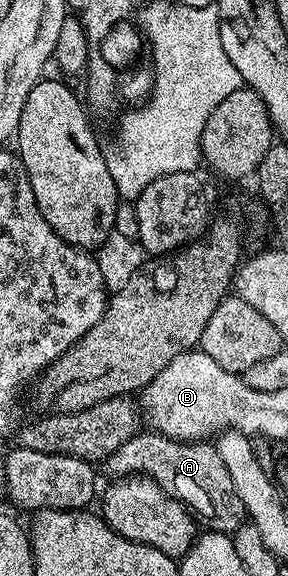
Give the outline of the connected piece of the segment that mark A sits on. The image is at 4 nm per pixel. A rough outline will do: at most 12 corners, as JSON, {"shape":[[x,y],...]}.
{"shape":[[140,431],[105,457],[232,535],[247,520],[217,444]]}

